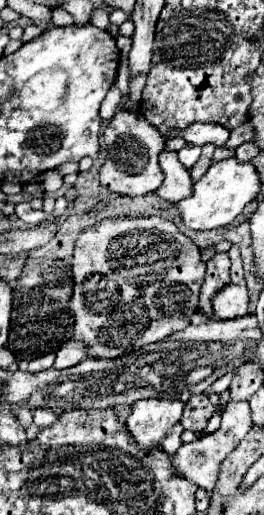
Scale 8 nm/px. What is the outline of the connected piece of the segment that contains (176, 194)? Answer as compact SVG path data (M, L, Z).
M162 150L160 152L160 168L164 172L164 182L156 190L156 194L162 200L176 204L178 200L190 196L190 192L192 192L190 172L180 164L178 154L174 150Z

